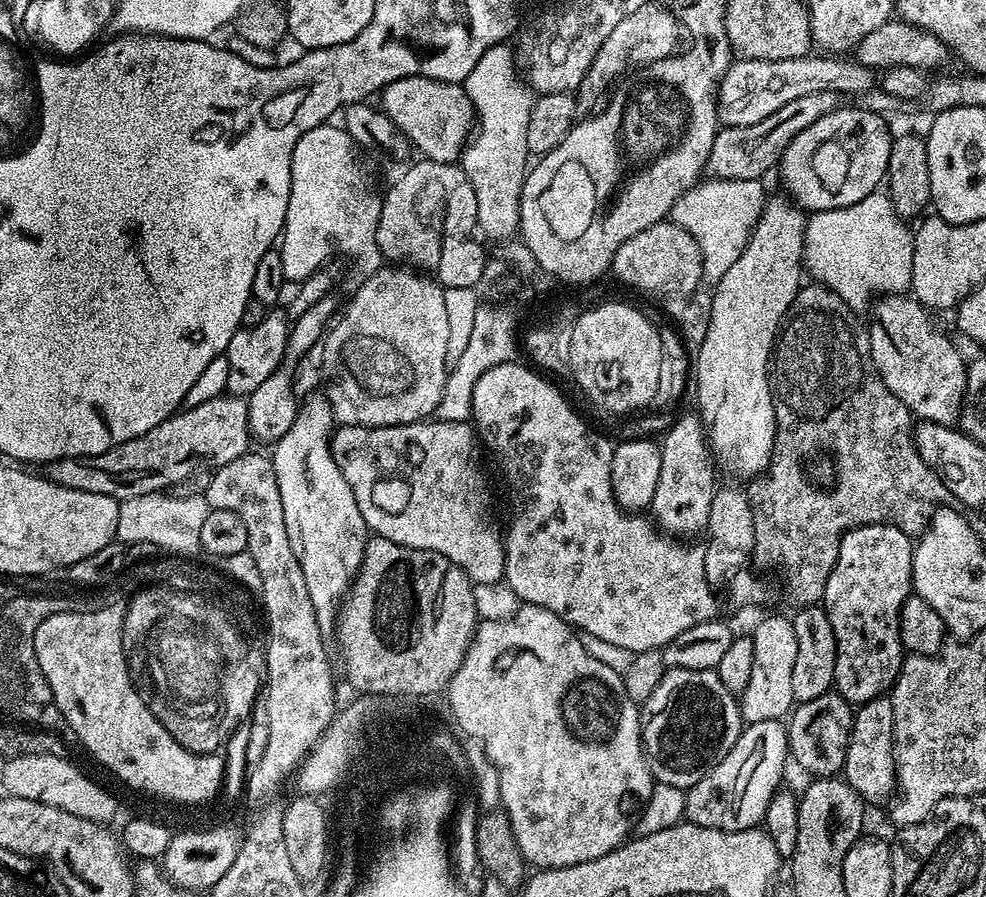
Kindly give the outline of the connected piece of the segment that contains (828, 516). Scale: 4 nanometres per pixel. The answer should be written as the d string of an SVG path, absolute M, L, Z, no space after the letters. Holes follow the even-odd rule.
M805 283L784 315L770 361L776 433L768 468L746 484L756 543L750 552L762 567L773 568L780 575L784 592L796 610L823 601L826 582L834 562L838 562L840 543L850 530L867 524L889 524L916 538L938 509L952 500L952 492L940 475L922 462L916 449L914 417L882 382L872 361L868 329L856 316L851 306L829 288ZM819 448L832 452L836 463L836 485L829 492L815 488L804 473L804 456L814 455Z

